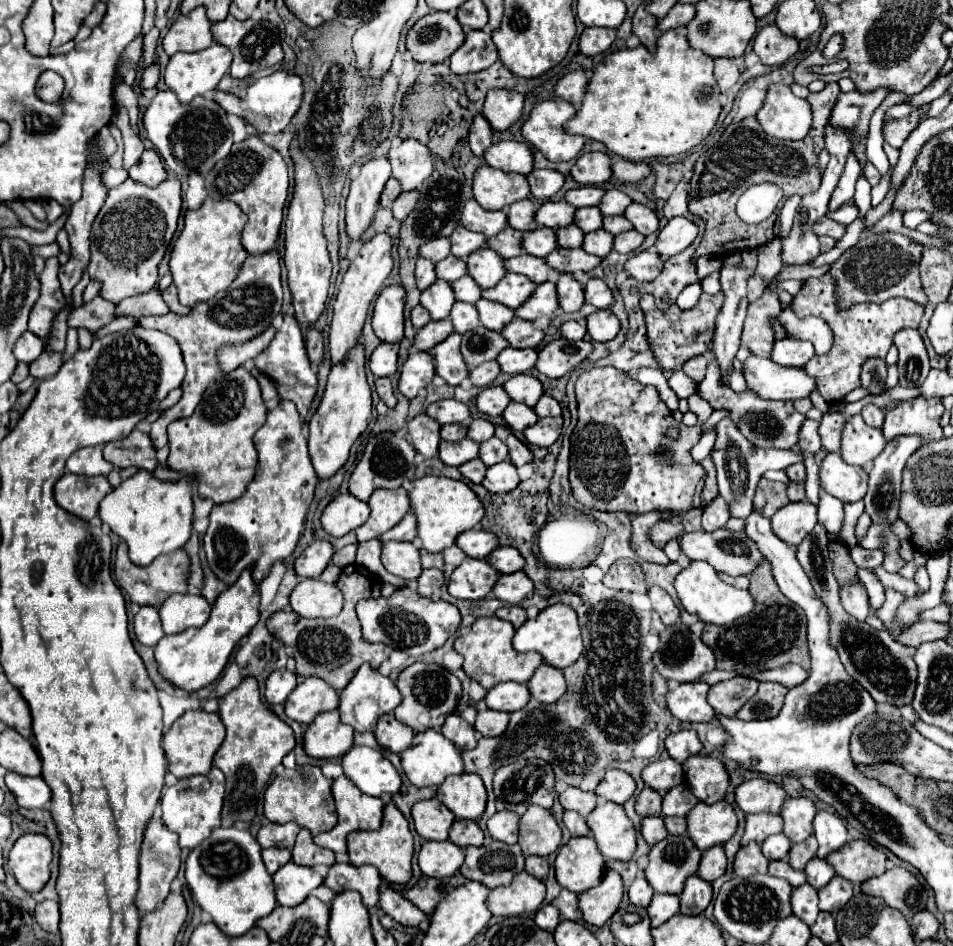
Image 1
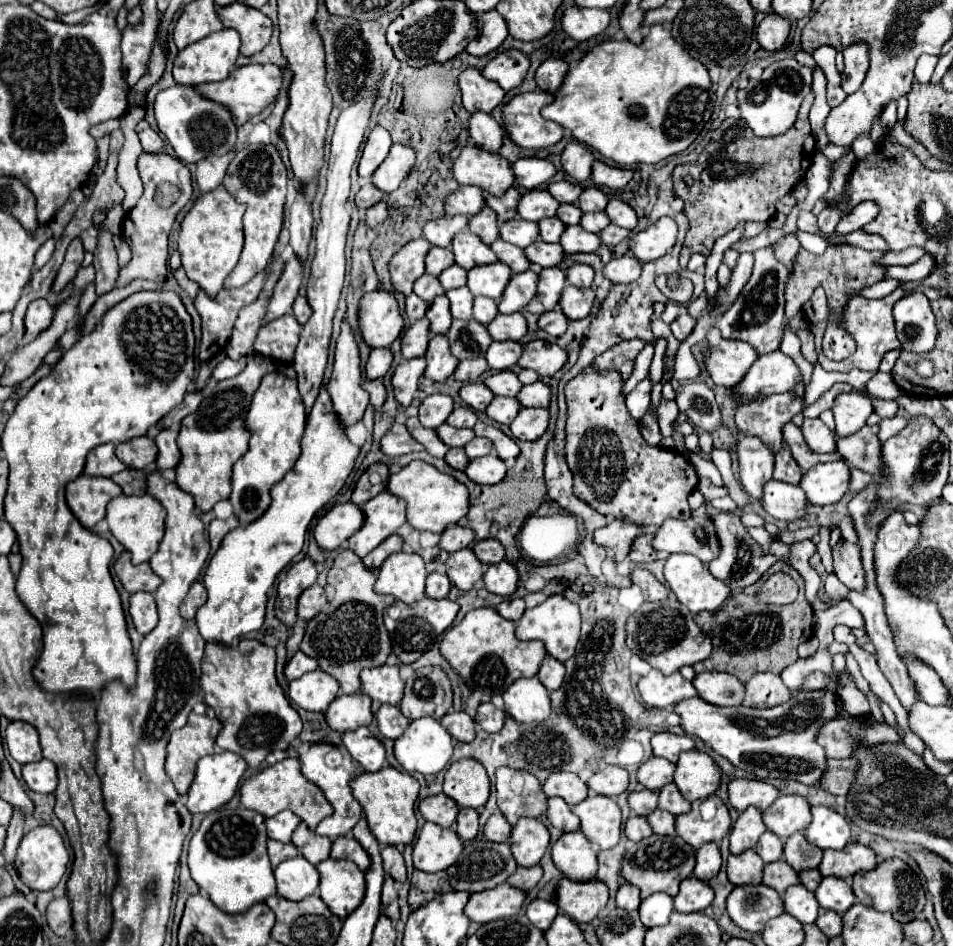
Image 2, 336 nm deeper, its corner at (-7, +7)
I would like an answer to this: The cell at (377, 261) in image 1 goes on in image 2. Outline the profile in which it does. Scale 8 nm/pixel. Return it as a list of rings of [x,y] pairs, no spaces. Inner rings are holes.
[[[343,319],[341,321],[341,333],[337,337],[337,345],[335,345],[335,363],[333,363],[333,377],[327,385],[327,391],[333,399],[333,409],[339,415],[339,419],[343,421],[345,427],[355,425],[357,421],[361,421],[365,407],[369,405],[369,397],[367,391],[361,387],[363,377],[361,377],[361,357],[359,357],[359,345],[355,339],[355,333],[351,329],[351,325]]]

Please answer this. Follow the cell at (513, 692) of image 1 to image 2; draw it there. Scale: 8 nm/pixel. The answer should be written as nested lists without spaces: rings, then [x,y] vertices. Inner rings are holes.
[[[537,677],[517,679],[505,693],[505,711],[519,723],[545,721],[551,713],[549,693]]]

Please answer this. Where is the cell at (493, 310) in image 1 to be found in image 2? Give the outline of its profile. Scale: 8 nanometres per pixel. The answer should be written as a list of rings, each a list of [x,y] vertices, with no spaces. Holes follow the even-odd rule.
[[[475,297],[473,319],[477,319],[483,325],[489,325],[489,321],[493,321],[497,313],[499,313],[499,309],[497,309],[495,299],[491,299],[491,297]]]

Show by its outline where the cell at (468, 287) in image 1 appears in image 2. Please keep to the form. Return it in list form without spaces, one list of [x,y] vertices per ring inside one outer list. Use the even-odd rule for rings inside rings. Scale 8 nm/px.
[[[451,265],[451,267],[447,267],[447,269],[439,275],[439,281],[441,281],[441,285],[443,285],[445,291],[463,287],[463,285],[467,283],[467,271],[461,269],[459,265]]]

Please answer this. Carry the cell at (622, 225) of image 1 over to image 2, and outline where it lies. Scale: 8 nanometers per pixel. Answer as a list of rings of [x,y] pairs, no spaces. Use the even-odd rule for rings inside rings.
[[[599,211],[599,213],[585,213],[583,219],[581,219],[581,227],[583,229],[605,229],[609,225],[609,217],[605,211]]]

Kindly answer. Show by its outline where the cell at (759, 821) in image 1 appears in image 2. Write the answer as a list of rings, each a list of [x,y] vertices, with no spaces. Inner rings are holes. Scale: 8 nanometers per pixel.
[[[747,807],[731,829],[731,853],[739,855],[745,849],[753,849],[765,831],[767,827],[763,825],[761,811],[755,807]]]

